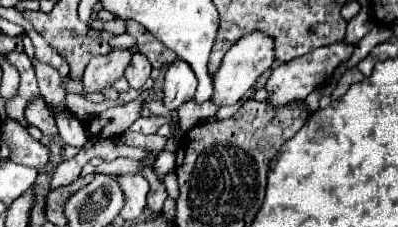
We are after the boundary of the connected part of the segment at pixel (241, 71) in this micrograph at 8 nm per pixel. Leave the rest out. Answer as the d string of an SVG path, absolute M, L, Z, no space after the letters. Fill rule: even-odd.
M253 32L241 38L237 44L231 46L231 50L225 54L219 70L213 74L213 96L211 102L217 106L227 106L227 104L237 104L247 90L255 84L255 80L271 68L271 62L275 60L273 56L273 40L263 34L263 32Z

